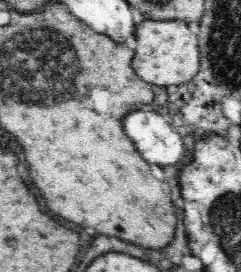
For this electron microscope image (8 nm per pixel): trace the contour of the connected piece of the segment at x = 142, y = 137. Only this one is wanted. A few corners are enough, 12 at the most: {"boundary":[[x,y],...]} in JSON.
{"boundary":[[139,109],[125,133],[143,159],[175,167],[190,159],[167,116]]}

